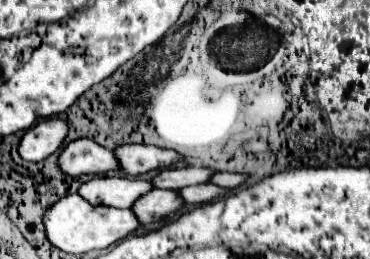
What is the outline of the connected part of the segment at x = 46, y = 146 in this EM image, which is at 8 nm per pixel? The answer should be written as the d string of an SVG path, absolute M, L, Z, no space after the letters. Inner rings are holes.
M42 119L38 125L28 129L20 139L18 153L24 161L42 161L52 155L64 141L68 127L60 119Z

